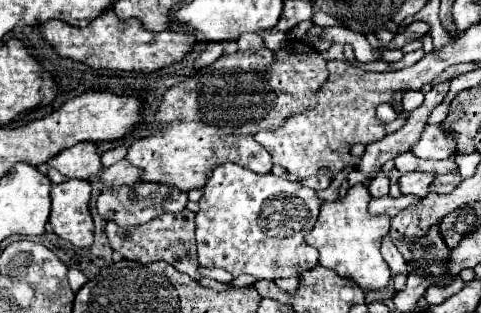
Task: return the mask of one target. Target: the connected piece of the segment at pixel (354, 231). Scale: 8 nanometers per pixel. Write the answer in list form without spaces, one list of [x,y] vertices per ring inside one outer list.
[[[361,183],[353,185],[341,201],[323,201],[317,223],[307,235],[307,243],[319,251],[319,265],[353,279],[363,289],[381,289],[391,279],[389,265],[379,251],[383,237],[389,233],[389,217],[371,215],[367,209],[369,201],[369,189]]]

